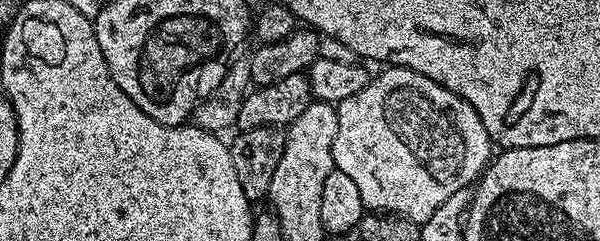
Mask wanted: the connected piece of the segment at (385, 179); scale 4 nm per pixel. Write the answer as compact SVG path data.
M387 66L380 70L383 71L379 75L376 73L371 82L365 88L361 88L361 92L357 92L357 96L349 96L349 100L341 100L335 106L337 112L337 137L333 139L335 169L345 172L345 176L351 177L353 184L357 184L363 205L368 211L378 212L383 216L407 218L411 222L422 224L429 220L429 216L432 216L453 192L457 192L458 189L468 189L482 175L492 161L493 143L485 132L485 124L481 124L481 116L468 102L461 100L461 96L449 92L449 88L429 80L429 76L421 76L404 66Z

